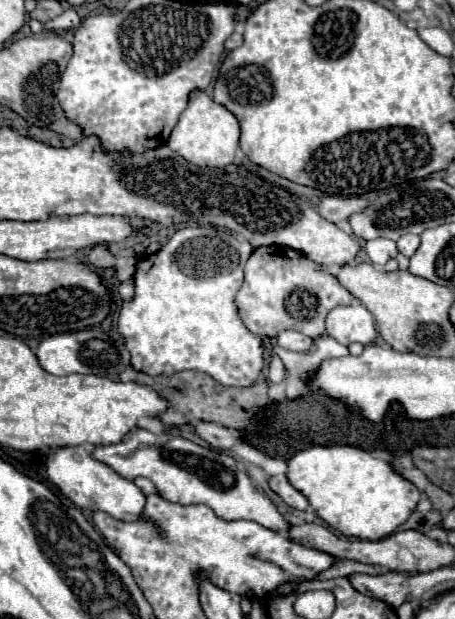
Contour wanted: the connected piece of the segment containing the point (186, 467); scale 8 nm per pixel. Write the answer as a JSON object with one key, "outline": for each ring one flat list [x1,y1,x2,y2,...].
{"outline":[[137,428,127,440,111,446,99,446,93,458,113,468,119,476,133,480,137,476,149,478,161,498,177,504,207,504,223,520,253,520,265,528,287,532,291,522,273,506,273,502,259,492,251,478,239,470,237,462,219,450,209,450,193,444,181,436,151,434]]}

